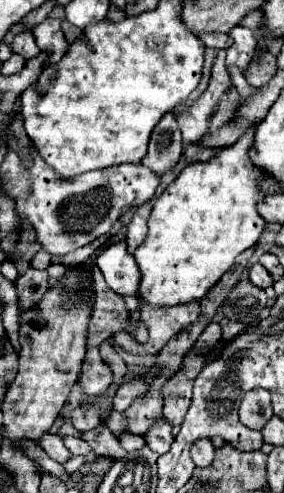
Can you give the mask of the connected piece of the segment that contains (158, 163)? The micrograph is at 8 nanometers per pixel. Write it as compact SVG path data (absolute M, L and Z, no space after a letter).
M169 112L153 130L153 136L149 140L149 152L141 160L151 172L157 172L157 176L163 176L167 172L173 172L177 162L183 154L183 142L181 132L177 128L175 116Z

